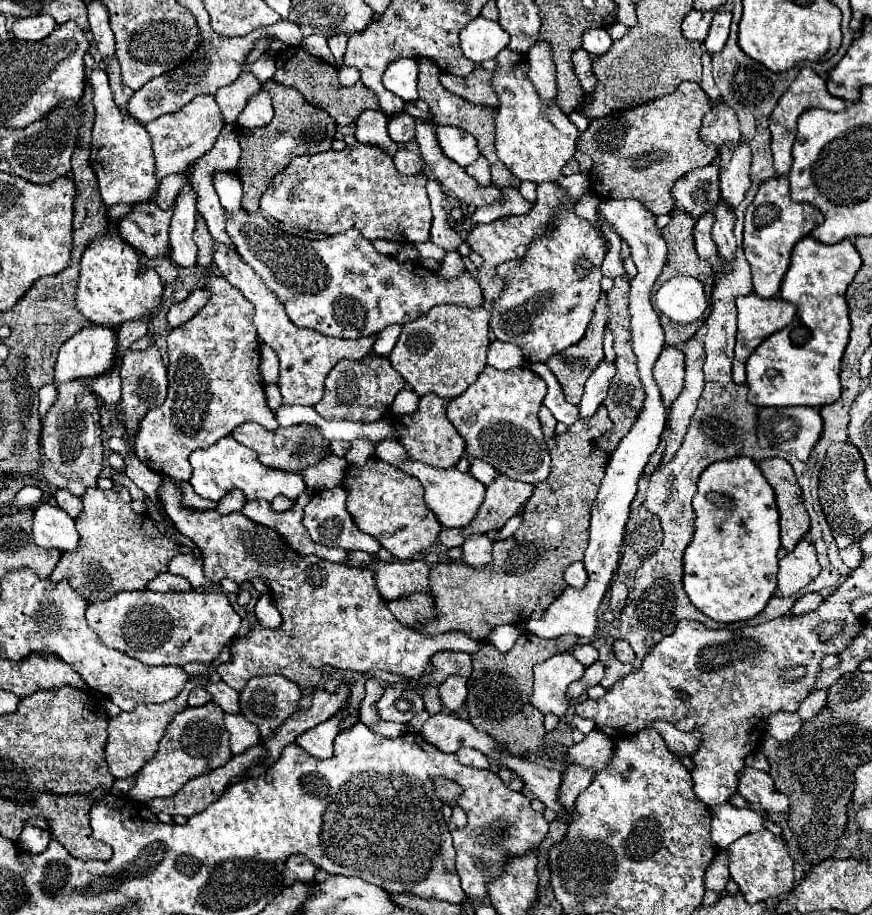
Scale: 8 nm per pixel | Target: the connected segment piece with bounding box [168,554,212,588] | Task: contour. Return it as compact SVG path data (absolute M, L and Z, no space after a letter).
M178 554L178 556L174 556L170 560L170 564L168 564L168 572L184 576L194 588L212 586L212 582L208 582L208 578L202 572L202 560L192 556L192 554Z

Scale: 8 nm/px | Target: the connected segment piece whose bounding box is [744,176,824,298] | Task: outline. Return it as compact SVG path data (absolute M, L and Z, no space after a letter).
M774 176L760 184L752 204L746 208L744 220L744 254L752 266L754 292L760 298L774 298L782 286L782 278L790 264L792 248L798 240L806 238L816 226L824 222L822 212L808 204L798 204L790 200L788 178Z

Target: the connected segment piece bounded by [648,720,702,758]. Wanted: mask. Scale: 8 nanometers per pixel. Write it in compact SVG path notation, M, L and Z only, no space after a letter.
M654 720L652 724L648 724L648 728L654 728L656 732L660 732L660 736L664 736L666 748L674 756L692 758L696 754L696 750L700 748L700 740L702 740L702 732L700 730L682 732L682 730L674 728L670 722L664 722L664 720Z

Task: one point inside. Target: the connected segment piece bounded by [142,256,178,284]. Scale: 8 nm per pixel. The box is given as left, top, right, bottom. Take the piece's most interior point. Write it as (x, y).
(169, 272)

